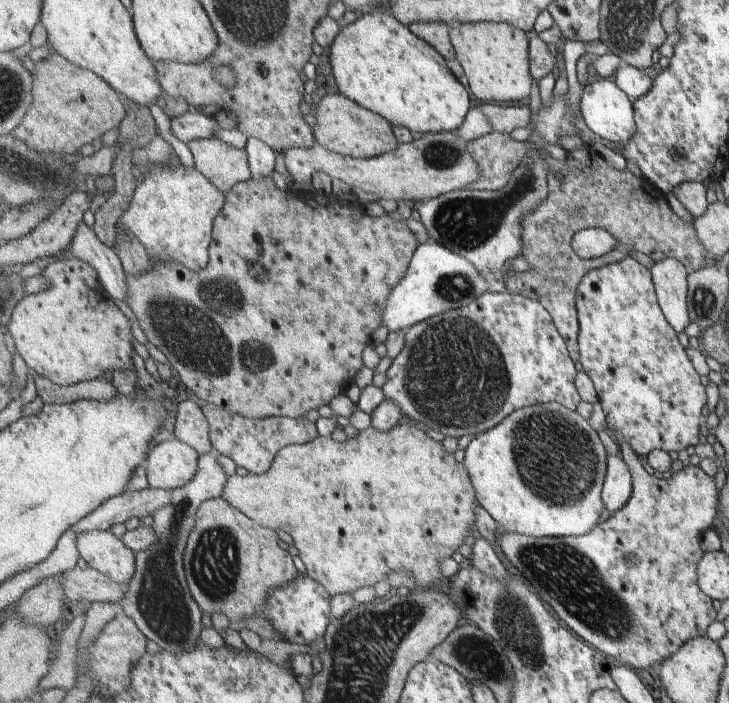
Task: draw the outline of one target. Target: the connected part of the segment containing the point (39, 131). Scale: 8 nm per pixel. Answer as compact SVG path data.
M54 50L45 60L30 65L30 69L34 102L15 134L32 150L39 150L40 154L73 154L123 122L124 97L95 72L81 68Z

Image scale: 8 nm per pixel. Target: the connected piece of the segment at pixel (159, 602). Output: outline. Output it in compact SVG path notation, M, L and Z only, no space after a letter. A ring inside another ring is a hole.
M215 448L201 454L196 475L184 487L171 490L171 502L153 515L153 528L160 539L136 555L135 578L123 600L125 614L133 618L141 632L161 649L183 652L201 639L203 614L188 585L184 554L199 508L206 500L221 497L228 483L229 477L219 464L219 454Z

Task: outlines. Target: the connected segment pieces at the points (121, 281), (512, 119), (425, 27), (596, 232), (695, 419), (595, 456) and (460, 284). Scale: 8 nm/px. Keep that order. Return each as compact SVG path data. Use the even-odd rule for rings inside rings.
M81 224L77 227L73 242L66 251L58 252L45 258L37 258L31 264L25 264L27 272L31 276L43 273L43 269L50 262L58 259L78 258L90 264L97 272L102 285L110 294L111 298L116 298L126 302L128 293L128 282L126 281L126 272L119 258L116 248L105 246L92 226Z
M489 102L483 104L482 108L493 130L501 134L509 134L516 128L529 127L532 117L529 106L503 106L499 102Z
M419 22L410 25L410 30L430 43L447 61L456 59L451 28L445 22Z
M602 228L581 230L573 241L575 252L583 259L595 259L610 254L617 248L617 240L611 232Z
M625 258L586 275L579 286L576 298L580 332L578 337L580 363L584 372L594 384L598 400L606 415L608 432L621 434L635 454L648 456L653 450L678 453L680 450L699 445L701 437L701 416L707 412L707 390L701 382L701 375L693 368L678 331L667 321L658 302L653 274L641 262Z
M557 402L521 408L495 429L475 437L464 451L478 502L495 518L501 531L533 537L582 536L600 524L608 455L599 434L579 412Z
M429 241L419 245L406 277L392 290L383 312L383 325L390 333L409 330L413 325L430 320L443 312L470 306L488 291L489 283L479 274L473 262L441 246L437 241Z

